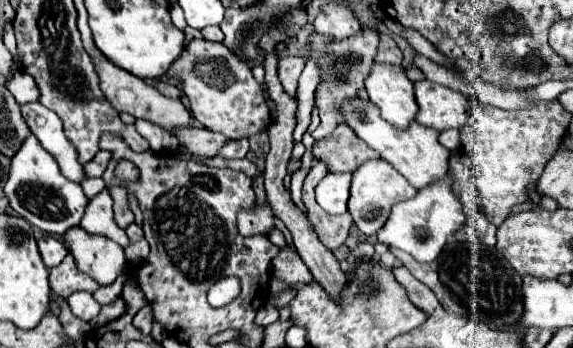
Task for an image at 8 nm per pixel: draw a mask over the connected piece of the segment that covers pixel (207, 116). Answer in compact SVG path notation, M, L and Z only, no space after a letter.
M192 40L182 56L172 64L168 76L176 76L184 84L192 114L212 132L226 134L232 140L250 138L266 130L270 124L270 108L266 104L260 82L252 76L246 60L238 60L232 50L218 42Z

